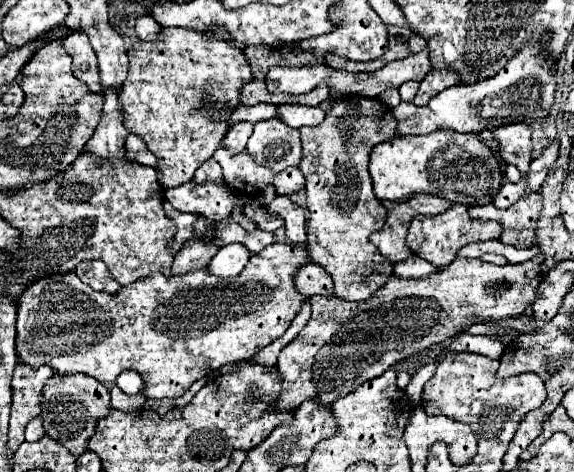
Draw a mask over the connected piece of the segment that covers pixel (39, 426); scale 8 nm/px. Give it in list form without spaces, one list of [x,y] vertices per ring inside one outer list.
[[[35,417],[35,419],[27,425],[27,429],[25,429],[25,441],[37,441],[37,439],[41,439],[41,437],[43,437],[43,423],[41,423],[39,417]]]

